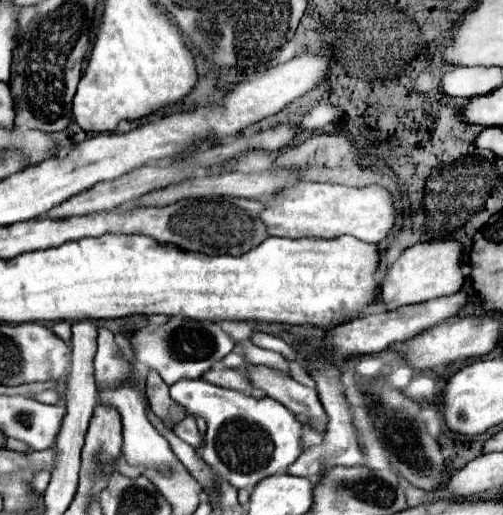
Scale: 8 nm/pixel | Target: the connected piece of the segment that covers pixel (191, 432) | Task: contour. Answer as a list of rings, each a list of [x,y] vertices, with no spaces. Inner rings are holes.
[[[186,416],[178,426],[174,426],[174,434],[180,436],[184,442],[188,442],[192,448],[202,448],[204,446],[204,438],[194,422],[194,416]]]

